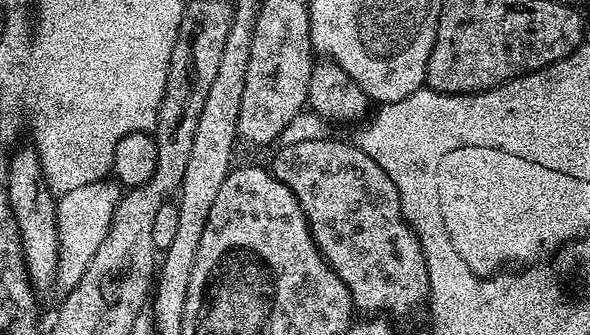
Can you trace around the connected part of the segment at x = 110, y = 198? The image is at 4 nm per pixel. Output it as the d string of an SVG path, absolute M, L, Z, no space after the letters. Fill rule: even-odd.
M106 177L58 196L55 212L59 260L55 283L63 286L64 292L69 292L77 286L83 276L83 270L87 268L89 261L97 253L97 248L101 246L101 241L105 241L105 233L109 233L109 225L115 207L119 203L120 194L120 184Z

